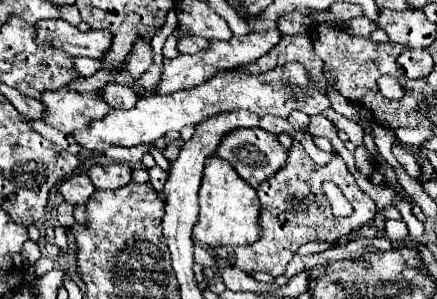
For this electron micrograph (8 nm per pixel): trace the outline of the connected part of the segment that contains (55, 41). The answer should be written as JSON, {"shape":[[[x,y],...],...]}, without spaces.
{"shape":[[[58,19],[38,23],[38,41],[50,41],[54,47],[64,49],[72,57],[100,59],[100,55],[106,55],[112,45],[112,33],[96,29],[82,33],[78,27],[72,27],[64,19]]]}

